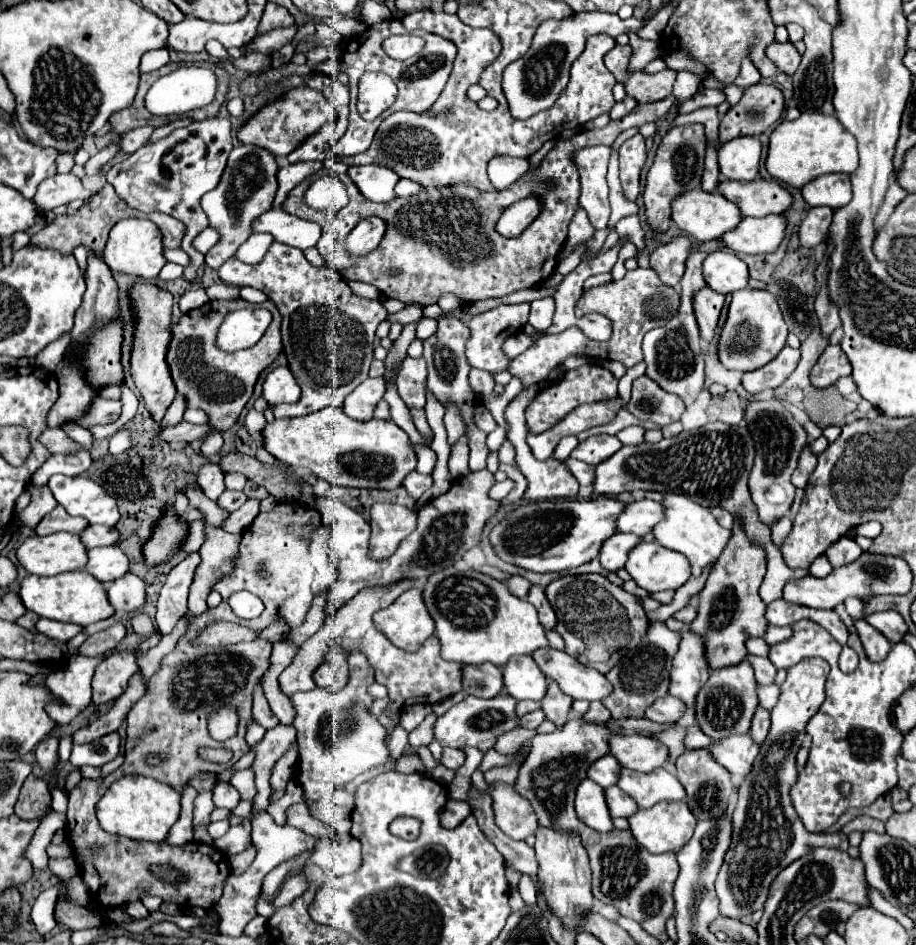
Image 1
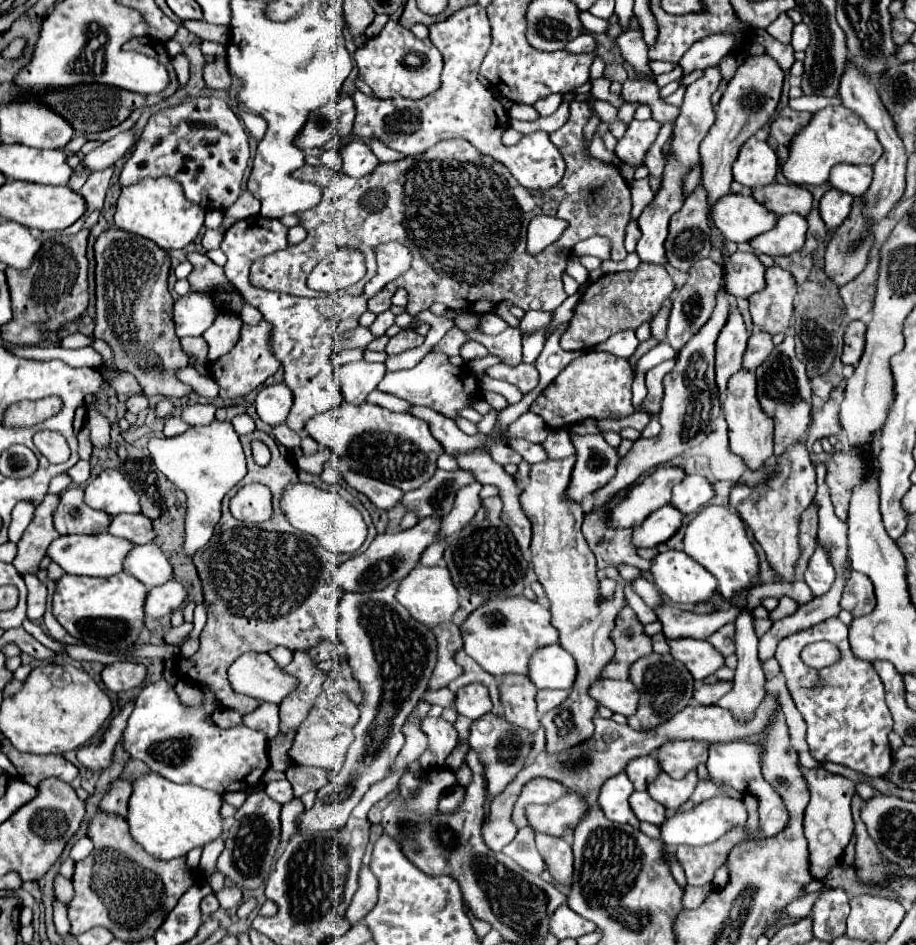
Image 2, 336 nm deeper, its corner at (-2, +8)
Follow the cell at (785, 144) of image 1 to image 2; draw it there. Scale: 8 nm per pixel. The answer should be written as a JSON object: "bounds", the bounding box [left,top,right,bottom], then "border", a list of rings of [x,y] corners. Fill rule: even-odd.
{"bounds":[782,106,882,186],"border":[[[828,106],[814,114],[810,124],[802,128],[798,136],[788,146],[790,158],[782,166],[784,176],[796,184],[814,184],[818,186],[820,180],[828,182],[830,168],[836,164],[874,164],[882,156],[882,144],[878,142],[874,130],[862,122],[852,110],[846,106]],[[794,178],[794,180],[792,180]],[[800,180],[800,182],[798,182]]]}

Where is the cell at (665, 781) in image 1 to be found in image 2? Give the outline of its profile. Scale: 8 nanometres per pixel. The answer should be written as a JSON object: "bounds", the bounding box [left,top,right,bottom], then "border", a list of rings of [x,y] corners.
{"bounds":[648,772,698,810],"border":[[[696,772],[686,774],[682,780],[674,780],[668,774],[660,774],[650,786],[648,786],[648,794],[660,802],[664,808],[668,810],[678,810],[694,792],[698,784]]]}

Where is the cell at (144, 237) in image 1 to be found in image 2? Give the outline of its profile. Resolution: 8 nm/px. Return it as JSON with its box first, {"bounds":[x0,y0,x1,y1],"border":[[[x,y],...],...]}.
{"bounds":[114,178,204,250],"border":[[[144,178],[134,186],[126,186],[118,198],[118,210],[114,222],[118,228],[128,230],[132,234],[140,234],[148,240],[154,240],[162,250],[176,250],[188,246],[204,226],[202,206],[194,206],[182,194],[182,184],[174,182],[172,178]]]}

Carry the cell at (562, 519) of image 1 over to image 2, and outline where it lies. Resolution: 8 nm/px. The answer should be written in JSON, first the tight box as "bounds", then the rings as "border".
{"bounds":[610,466,686,528],"border":[[[660,466],[642,482],[630,488],[628,496],[612,508],[610,526],[628,528],[642,524],[654,510],[670,504],[672,486],[682,482],[686,472],[680,466]]]}

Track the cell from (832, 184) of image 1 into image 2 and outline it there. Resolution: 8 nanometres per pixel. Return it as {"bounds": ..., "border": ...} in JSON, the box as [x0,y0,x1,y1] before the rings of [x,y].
{"bounds":[830,164,872,196],"border":[[[837,164],[830,172],[830,184],[832,188],[852,194],[852,196],[862,196],[868,186],[872,184],[872,166],[854,164]]]}

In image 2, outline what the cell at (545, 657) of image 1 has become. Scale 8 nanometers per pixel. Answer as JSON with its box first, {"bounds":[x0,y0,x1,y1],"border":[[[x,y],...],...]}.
{"bounds":[590,680,640,716],"border":[[[596,680],[590,688],[590,696],[602,706],[622,716],[632,716],[638,708],[640,694],[630,680]]]}

